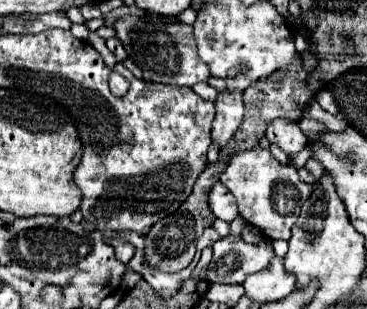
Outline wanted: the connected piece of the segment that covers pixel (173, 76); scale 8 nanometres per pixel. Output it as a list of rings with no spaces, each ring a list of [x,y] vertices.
[[[123,16],[113,28],[117,30],[117,38],[123,42],[129,58],[143,70],[143,80],[183,88],[211,78],[209,68],[197,54],[197,40],[193,38],[193,28],[189,24],[155,16]]]

